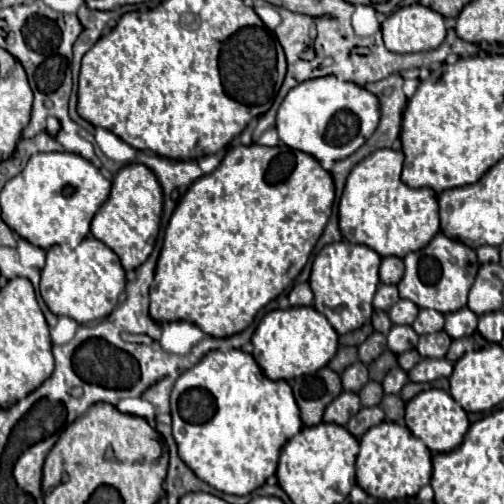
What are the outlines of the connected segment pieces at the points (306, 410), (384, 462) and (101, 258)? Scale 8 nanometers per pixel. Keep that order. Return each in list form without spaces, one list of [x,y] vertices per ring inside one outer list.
[[[330,367],[316,371],[314,375],[296,377],[290,381],[296,403],[300,407],[300,417],[306,427],[322,423],[326,405],[336,399],[342,391],[340,375]]]
[[[382,421],[374,425],[360,437],[360,453],[356,459],[356,481],[358,485],[384,501],[396,501],[404,497],[414,497],[418,491],[430,483],[432,477],[432,457],[428,447],[416,439],[408,427],[394,421]]]
[[[92,235],[76,249],[54,245],[48,249],[46,265],[42,269],[40,295],[54,315],[66,315],[78,323],[90,323],[112,313],[120,293],[126,287],[126,273],[118,255]]]

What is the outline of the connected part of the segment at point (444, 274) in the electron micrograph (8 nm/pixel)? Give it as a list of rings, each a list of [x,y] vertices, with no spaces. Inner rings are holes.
[[[436,233],[426,247],[408,253],[404,257],[404,265],[406,271],[398,283],[400,297],[414,301],[420,309],[436,309],[440,313],[452,313],[466,305],[468,291],[480,267],[474,249],[460,241],[448,239],[444,233]]]

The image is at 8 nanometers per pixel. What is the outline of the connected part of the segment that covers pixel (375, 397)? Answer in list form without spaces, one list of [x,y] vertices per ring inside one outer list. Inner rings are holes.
[[[368,381],[368,383],[364,385],[364,389],[360,389],[358,395],[360,395],[362,407],[374,407],[374,405],[378,405],[378,403],[382,401],[384,391],[382,391],[382,385],[380,385],[380,383]]]

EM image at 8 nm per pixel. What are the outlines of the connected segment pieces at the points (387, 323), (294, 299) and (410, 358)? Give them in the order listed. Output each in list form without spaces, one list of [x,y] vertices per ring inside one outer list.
[[[374,311],[374,315],[372,315],[372,325],[374,325],[374,329],[378,331],[378,333],[388,333],[390,331],[390,327],[392,327],[392,321],[390,321],[390,317],[388,317],[388,313],[386,311]]]
[[[296,283],[290,291],[290,305],[312,305],[314,293],[308,283]]]
[[[410,349],[410,351],[402,353],[402,355],[398,355],[398,365],[400,365],[404,371],[410,371],[418,361],[420,361],[420,353],[418,353],[416,349]]]

